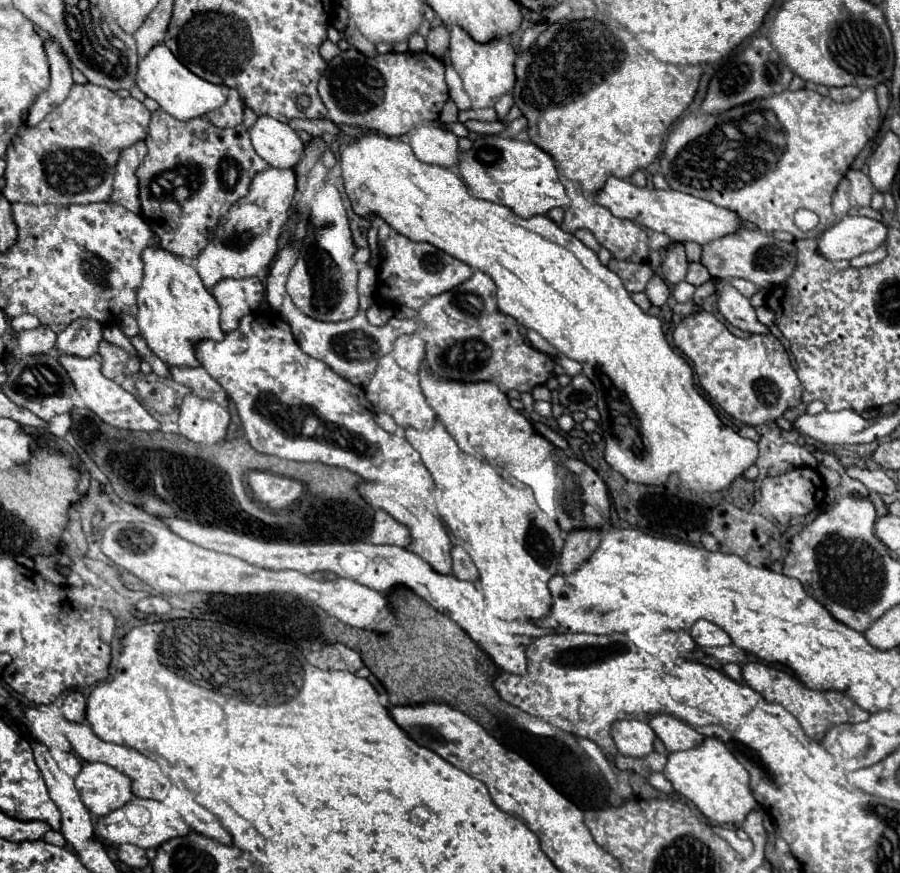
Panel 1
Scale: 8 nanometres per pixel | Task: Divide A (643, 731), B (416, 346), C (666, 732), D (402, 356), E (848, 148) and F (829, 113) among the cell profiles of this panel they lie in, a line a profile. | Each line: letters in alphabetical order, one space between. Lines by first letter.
A
B D
C
E F

